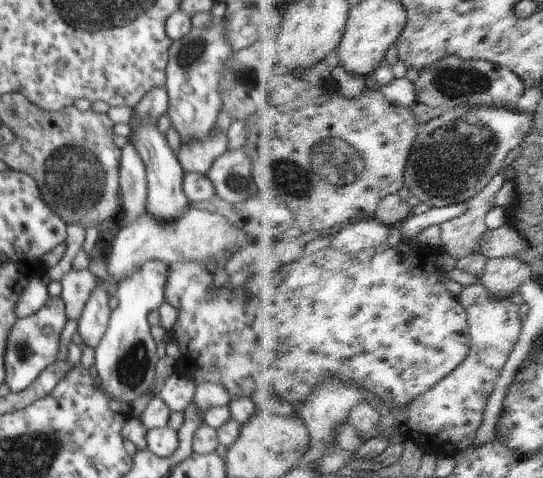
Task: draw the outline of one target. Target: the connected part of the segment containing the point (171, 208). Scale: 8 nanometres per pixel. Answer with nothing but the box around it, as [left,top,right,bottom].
[128,122,191,222]

